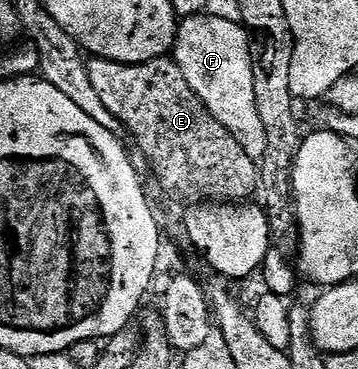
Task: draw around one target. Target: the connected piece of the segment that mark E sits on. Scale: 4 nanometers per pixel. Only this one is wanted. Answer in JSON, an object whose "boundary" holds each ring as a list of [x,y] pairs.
{"boundary":[[[171,56],[159,57],[141,65],[127,65],[126,63],[111,61],[105,57],[92,57],[87,62],[87,66],[88,74],[90,75],[90,87],[94,87],[94,92],[98,95],[98,99],[102,99],[102,105],[106,107],[106,111],[110,111],[112,115],[120,120],[120,124],[125,130],[129,129],[136,136],[136,141],[140,144],[141,151],[148,156],[148,161],[152,164],[150,173],[156,177],[161,185],[165,198],[173,197],[176,201],[184,201],[183,203],[244,203],[255,194],[258,184],[257,162],[252,161],[250,155],[246,155],[246,151],[242,151],[238,139],[234,139],[234,135],[230,135],[226,131],[226,127],[222,127],[222,123],[218,123],[218,119],[214,119],[208,114],[207,107],[198,100],[194,95],[194,91],[190,91],[182,71],[176,66],[176,62]]]}

